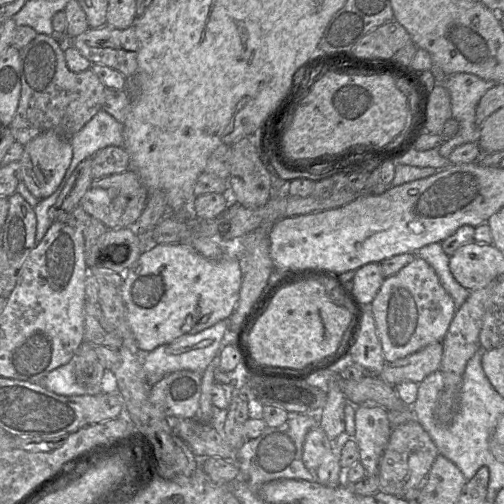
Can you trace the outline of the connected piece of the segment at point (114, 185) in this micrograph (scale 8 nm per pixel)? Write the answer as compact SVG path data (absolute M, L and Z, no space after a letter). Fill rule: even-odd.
M130 168L123 173L94 180L79 205L108 229L119 229L134 226L146 208L149 197L150 190L143 184L138 174Z

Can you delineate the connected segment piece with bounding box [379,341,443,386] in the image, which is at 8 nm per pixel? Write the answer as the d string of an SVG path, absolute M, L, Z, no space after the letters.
M442 341L434 342L404 358L386 362L379 377L392 386L405 381L419 384L429 374L440 369L442 354Z

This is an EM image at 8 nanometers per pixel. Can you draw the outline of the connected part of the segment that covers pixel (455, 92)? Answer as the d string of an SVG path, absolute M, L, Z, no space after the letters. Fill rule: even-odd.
M457 73L447 77L443 82L436 83L449 91L452 118L459 123L456 135L435 147L439 149L442 157L448 158L458 146L478 143L480 131L475 123L476 107L482 96L496 83L470 73Z

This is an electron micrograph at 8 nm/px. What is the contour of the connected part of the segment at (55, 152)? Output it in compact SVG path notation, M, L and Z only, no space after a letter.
M54 131L40 133L24 146L19 160L22 182L39 200L48 198L61 184L72 157L70 140Z

